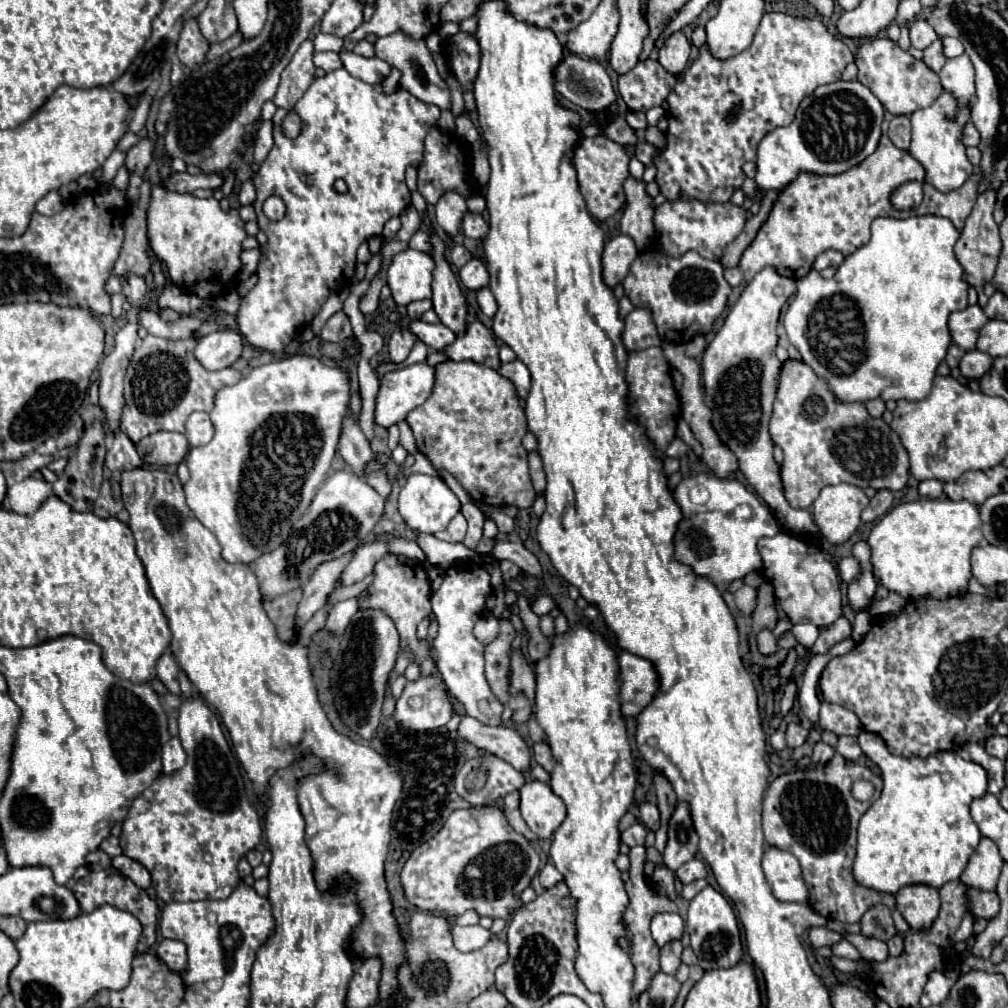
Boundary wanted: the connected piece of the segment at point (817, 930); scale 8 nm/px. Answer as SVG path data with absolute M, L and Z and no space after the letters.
M812 927L812 929L810 929L810 943L812 943L814 947L822 947L822 945L832 947L832 945L838 943L840 939L842 939L842 935L836 933L836 931L830 931L828 927Z

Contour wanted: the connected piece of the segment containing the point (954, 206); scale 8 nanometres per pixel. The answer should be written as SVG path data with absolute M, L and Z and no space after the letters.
M974 171L966 183L960 189L954 189L950 193L940 193L938 189L934 189L932 185L924 185L924 199L920 203L920 207L916 209L916 215L940 215L940 217L948 217L956 229L964 227L966 217L970 215L976 197L978 197L978 185L982 173Z

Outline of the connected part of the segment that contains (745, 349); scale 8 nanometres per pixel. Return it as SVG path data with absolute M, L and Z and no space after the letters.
M764 267L756 273L732 305L732 311L728 311L720 331L706 347L702 355L702 379L706 389L706 405L714 413L712 425L716 427L720 439L724 439L724 443L728 443L728 447L736 453L740 471L748 483L768 503L784 531L794 535L816 535L818 527L812 523L810 513L806 509L790 507L784 497L780 467L772 457L774 443L768 433L768 421L782 369L782 363L776 357L776 327L780 309L794 291L796 281L782 277L774 267Z

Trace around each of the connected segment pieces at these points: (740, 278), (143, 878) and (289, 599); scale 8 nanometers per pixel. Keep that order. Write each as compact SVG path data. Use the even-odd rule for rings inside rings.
M732 267L732 269L724 269L724 279L732 285L732 287L738 287L744 283L744 275L740 271L740 267Z
M118 855L118 857L112 859L112 865L114 865L120 873L124 873L126 877L130 877L138 887L142 887L142 889L148 889L148 887L150 887L152 879L150 879L148 869L146 869L142 863L138 863L138 861L134 861L134 859L126 857L126 855Z
M296 589L296 591L290 591L288 595L282 595L280 599L274 599L274 601L264 601L264 609L270 617L270 621L274 623L278 635L282 641L294 641L294 611L296 611L296 605L300 601L300 595L302 591Z

